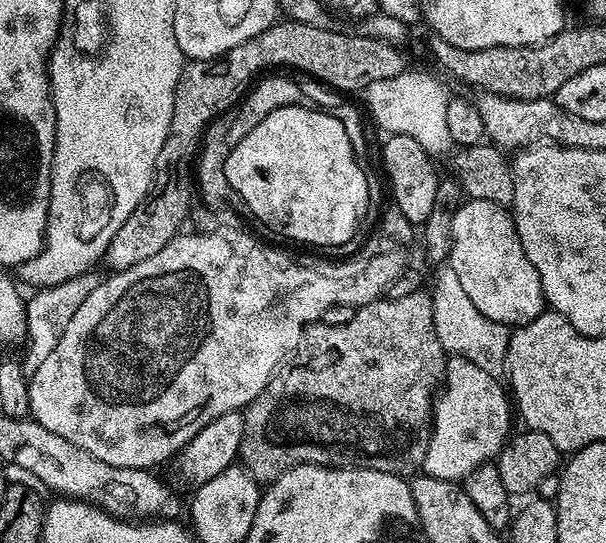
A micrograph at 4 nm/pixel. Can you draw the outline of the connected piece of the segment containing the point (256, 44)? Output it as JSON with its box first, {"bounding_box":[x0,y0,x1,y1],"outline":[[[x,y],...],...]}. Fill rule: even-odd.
{"bounding_box":[106,19,409,273],"outline":[[[284,19],[262,31],[262,35],[254,35],[246,39],[246,43],[238,43],[238,47],[220,57],[185,64],[174,91],[170,131],[166,135],[166,143],[162,143],[162,151],[158,151],[148,196],[144,198],[144,204],[129,215],[126,223],[118,227],[108,245],[106,262],[112,273],[121,273],[142,263],[142,259],[150,259],[150,255],[158,255],[158,251],[162,251],[162,247],[166,247],[166,243],[174,240],[185,228],[184,220],[192,205],[192,195],[194,199],[194,162],[200,152],[204,132],[216,117],[240,104],[253,82],[265,71],[275,70],[272,69],[275,65],[289,65],[300,73],[317,77],[332,89],[352,93],[355,89],[368,89],[370,83],[378,83],[378,79],[394,79],[394,75],[409,68],[401,46],[369,37],[360,31],[339,33],[336,29],[324,28],[323,24],[311,25]]]}

